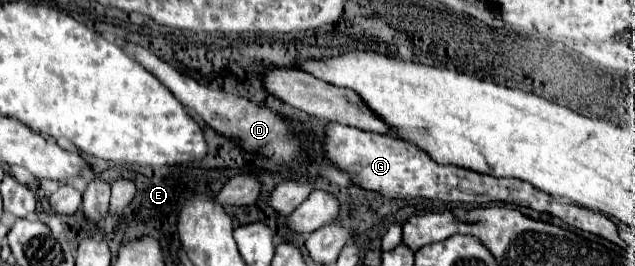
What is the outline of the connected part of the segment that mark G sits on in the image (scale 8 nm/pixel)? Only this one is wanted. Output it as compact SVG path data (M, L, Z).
M325 123L325 137L323 137L321 153L331 165L335 165L339 171L349 175L349 179L355 185L359 185L359 187L363 187L367 191L375 191L375 193L379 193L379 195L383 195L387 199L415 199L415 197L433 199L433 195L435 195L439 201L445 201L445 203L495 203L495 201L515 203L519 207L529 207L529 209L535 209L539 213L549 213L553 217L559 217L561 221L565 221L567 225L571 225L575 229L581 229L581 231L599 235L599 237L603 237L603 239L607 239L611 243L617 243L617 227L615 227L615 223L609 221L601 213L583 209L579 205L557 203L551 195L531 187L529 183L523 183L521 179L495 179L495 177L481 175L481 173L475 173L475 171L469 171L469 169L463 169L463 167L455 167L455 165L437 165L427 153L423 153L415 145L401 143L399 139L389 137L389 135L367 133L367 131L361 131L361 129L355 129L355 127L345 127L345 125L339 125L339 123Z

